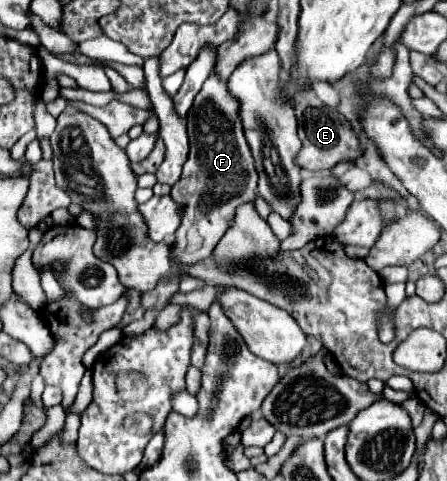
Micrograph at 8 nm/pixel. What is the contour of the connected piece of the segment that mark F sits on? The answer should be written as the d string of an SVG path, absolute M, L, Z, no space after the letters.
M212 72L204 82L202 90L196 94L192 110L188 110L186 118L190 136L190 156L184 164L184 172L178 184L174 184L170 192L172 200L182 206L180 228L176 230L176 240L172 244L172 256L178 266L174 266L168 282L160 282L152 292L142 294L140 304L144 310L162 310L164 306L168 306L170 298L178 292L180 278L188 274L188 266L208 258L218 240L226 234L230 220L236 214L236 208L256 198L258 176L238 112L238 98L232 96L226 82Z

